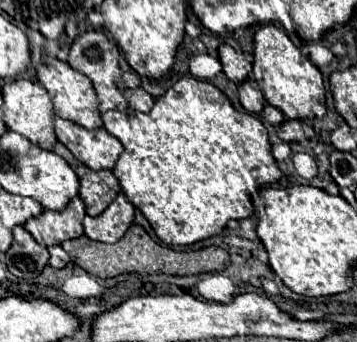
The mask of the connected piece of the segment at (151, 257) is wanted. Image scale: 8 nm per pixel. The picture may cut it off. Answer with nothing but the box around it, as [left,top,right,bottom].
[61,225,229,279]

